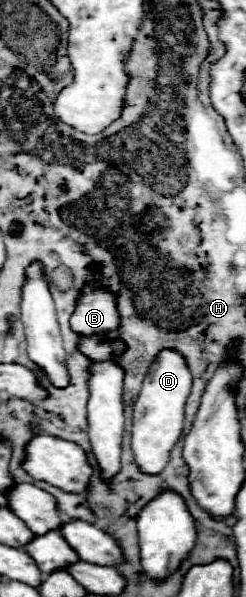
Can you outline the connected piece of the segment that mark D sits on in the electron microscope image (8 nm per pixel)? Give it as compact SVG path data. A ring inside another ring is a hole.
M164 348L144 376L142 390L132 410L132 452L142 472L158 474L170 460L170 450L184 428L184 404L192 390L192 374L186 358L176 348Z

